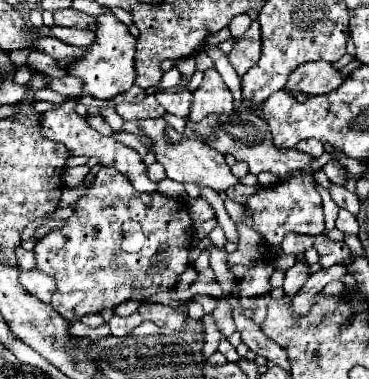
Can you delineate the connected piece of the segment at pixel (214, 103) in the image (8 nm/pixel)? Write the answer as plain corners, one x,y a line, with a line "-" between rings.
210,68
204,72
202,84
192,92
190,120
200,122
208,114
230,114
232,112
232,94
226,88
220,74

